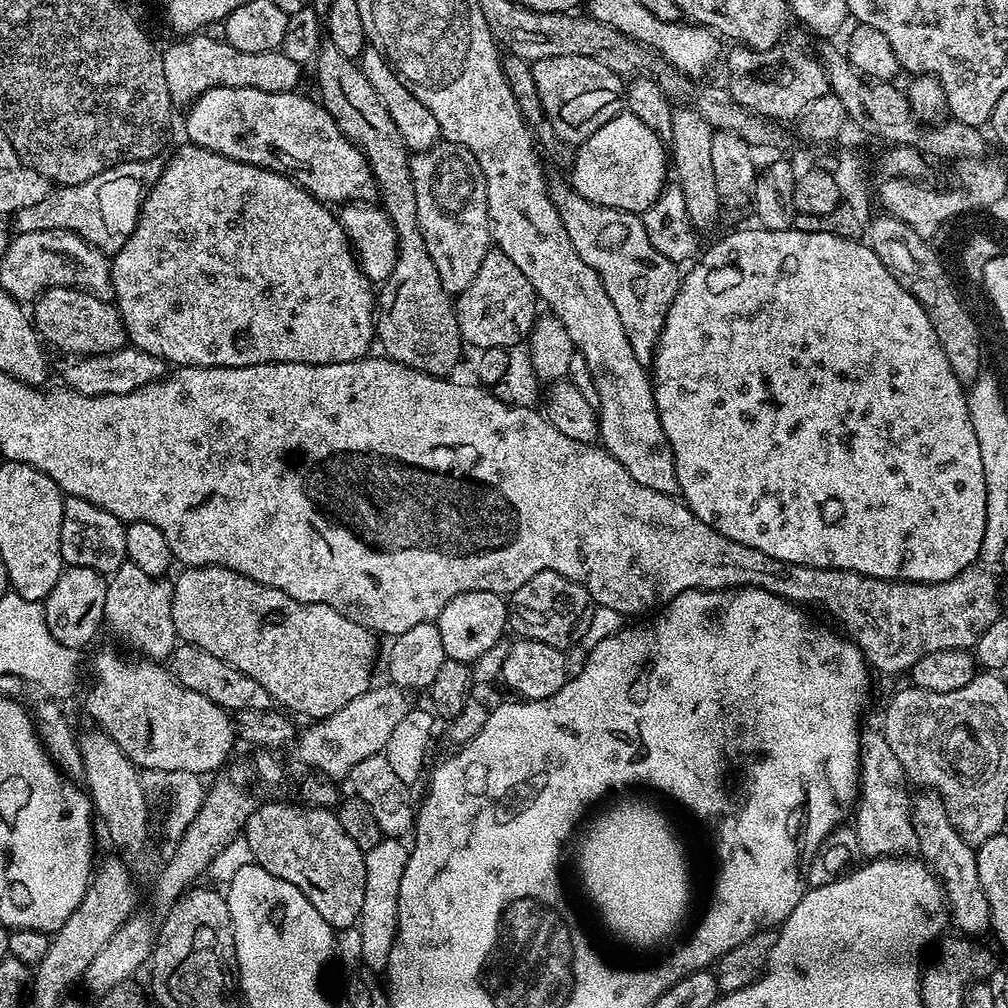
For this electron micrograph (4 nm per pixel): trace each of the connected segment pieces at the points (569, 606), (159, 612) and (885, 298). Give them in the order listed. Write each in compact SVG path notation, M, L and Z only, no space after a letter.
M543 572L534 574L530 582L525 582L518 586L518 590L511 592L508 628L516 631L517 637L546 642L546 646L568 650L572 639L581 635L589 612L590 597L581 584L557 572Z
M131 562L118 566L116 572L107 577L107 582L106 610L104 611L104 624L107 631L109 628L122 643L129 644L136 651L133 653L157 662L167 661L178 643L172 617L172 584L167 579L146 574L146 570L142 570L137 564Z
M761 226L753 227L744 228L741 232L732 232L729 236L722 237L717 244L710 245L705 252L703 249L699 253L698 259L691 265L693 268L683 273L678 294L666 314L664 328L654 344L656 357L653 358L652 364L650 360L652 393L658 418L662 422L662 430L666 430L668 444L672 447L676 459L676 487L679 495L690 511L698 518L702 518L702 522L706 522L706 526L710 526L718 534L734 542L742 542L742 546L762 550L762 554L770 554L770 558L778 558L782 562L794 562L815 568L841 568L883 580L908 580L919 584L946 582L962 574L967 568L973 567L979 561L976 559L981 559L982 556L982 534L986 530L986 474L982 470L982 454L978 450L974 422L970 422L965 385L961 384L954 370L950 370L950 358L946 358L946 350L942 350L942 342L938 342L938 334L926 310L905 288L898 286L894 274L886 270L878 254L874 254L874 250L859 239L847 240L825 232L797 232L792 228L770 230Z

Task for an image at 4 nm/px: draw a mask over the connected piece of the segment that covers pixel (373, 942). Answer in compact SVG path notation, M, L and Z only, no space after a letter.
M383 837L379 844L372 847L370 851L365 853L364 861L366 862L366 891L362 902L362 910L360 917L356 923L356 929L361 936L361 956L362 964L368 968L367 971L377 974L383 973L389 962L390 950L393 948L393 940L397 932L398 920L398 893L402 884L402 876L408 865L409 847L397 837Z

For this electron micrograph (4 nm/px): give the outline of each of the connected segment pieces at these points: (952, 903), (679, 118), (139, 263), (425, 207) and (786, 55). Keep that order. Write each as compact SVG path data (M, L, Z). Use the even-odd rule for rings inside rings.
M920 790L917 793L912 796L912 825L919 855L936 873L941 886L944 887L944 899L948 905L951 923L957 924L964 931L961 933L965 937L976 938L979 932L987 933L992 922L988 899L978 878L976 848L964 841L962 834L958 834L937 792Z
M695 106L673 107L672 139L670 141L670 164L674 169L675 183L680 185L686 198L686 208L690 214L692 227L697 230L712 227L722 206L721 196L714 182L714 169L710 149L713 128L702 118ZM676 172L676 176L675 176Z
M184 142L184 145L169 158L160 169L160 176L155 184L147 189L144 205L140 207L140 217L126 242L111 257L112 265L112 295L114 303L120 317L124 323L124 329L128 335L128 344L133 348L142 350L146 354L154 354L160 360L172 366L191 366L194 368L241 368L242 366L258 366L259 364L285 364L294 362L295 364L337 364L338 362L350 362L351 360L363 360L369 355L368 347L374 344L374 333L376 331L376 320L374 319L374 309L377 307L378 300L374 295L373 281L368 279L368 275L360 268L360 261L356 259L356 254L352 250L352 245L348 242L348 235L339 222L337 213L331 212L327 203L321 202L315 196L311 196L302 185L297 184L288 176L281 172L271 172L258 166L250 166L246 162L234 162L234 158L226 158L222 154L214 154L205 148L191 142Z
M451 142L435 144L427 152L413 155L409 164L410 174L414 178L414 195L418 197L418 226L422 230L422 238L426 238L426 250L430 250L430 259L438 269L438 278L442 278L442 286L450 294L464 292L466 286L474 282L474 274L478 274L482 258L486 258L494 244L482 166L478 166L478 158L474 158L470 149Z
M781 43L766 52L733 47L728 56L728 92L734 103L767 120L789 122L801 117L812 102L830 92L824 66L819 59L806 49L788 43Z

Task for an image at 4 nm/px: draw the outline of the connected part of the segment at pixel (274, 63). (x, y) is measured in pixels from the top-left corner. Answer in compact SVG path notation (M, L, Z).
M188 34L177 44L163 49L162 70L166 70L166 90L173 105L190 106L199 96L215 88L253 88L267 92L291 92L299 89L302 65L286 58L281 52L246 54L246 50L234 50L223 38L215 40L208 34Z

